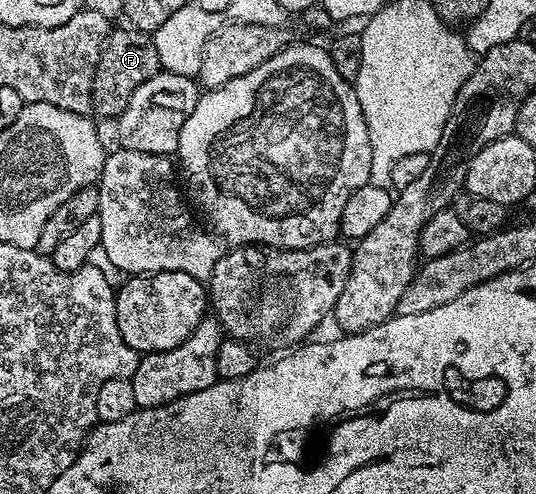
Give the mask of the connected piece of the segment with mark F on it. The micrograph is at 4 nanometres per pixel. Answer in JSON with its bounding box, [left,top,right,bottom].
[91,29,161,120]

